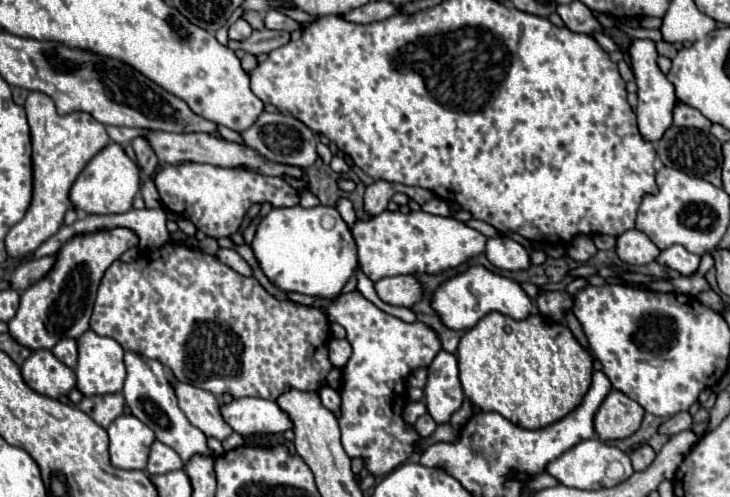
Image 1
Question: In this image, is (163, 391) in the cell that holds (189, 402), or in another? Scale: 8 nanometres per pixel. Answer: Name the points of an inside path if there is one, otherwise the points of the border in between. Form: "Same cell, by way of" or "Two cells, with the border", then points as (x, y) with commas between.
Two cells, with the border (170, 375), (169, 378), (175, 387), (180, 409), (188, 418), (188, 421), (194, 427), (200, 429), (207, 438)

